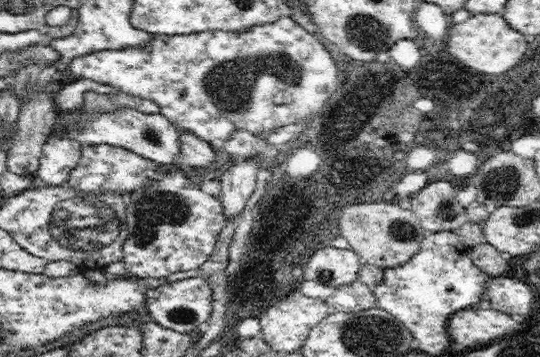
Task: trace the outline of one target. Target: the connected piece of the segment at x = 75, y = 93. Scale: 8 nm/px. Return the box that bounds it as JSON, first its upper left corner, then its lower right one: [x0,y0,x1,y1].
[55,79,118,111]

